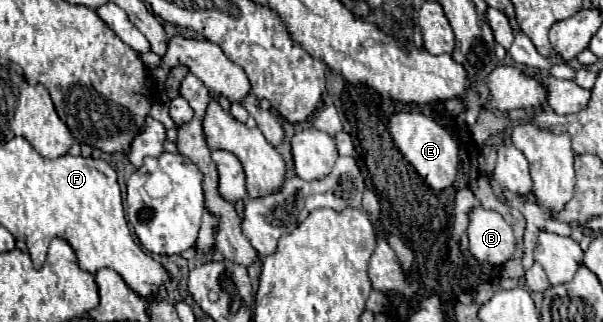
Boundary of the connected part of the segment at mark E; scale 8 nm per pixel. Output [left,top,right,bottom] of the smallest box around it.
[390,113,458,191]

